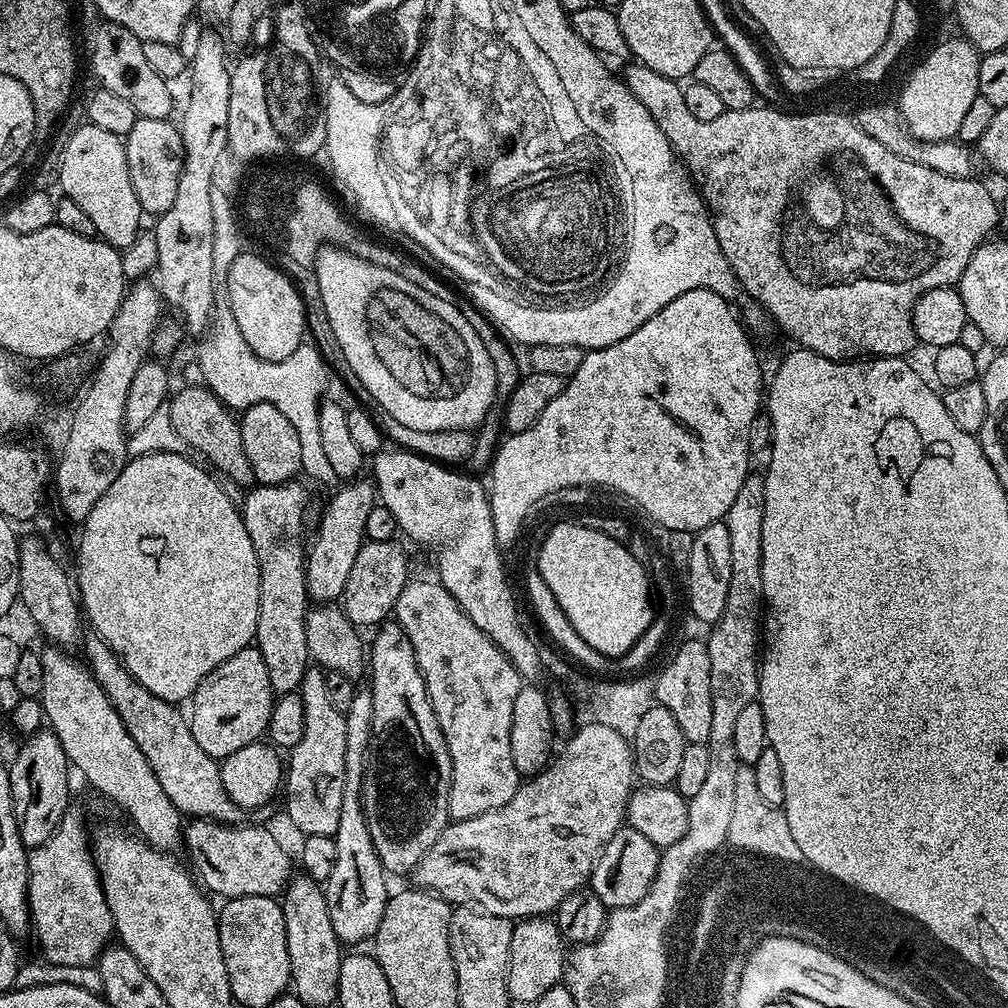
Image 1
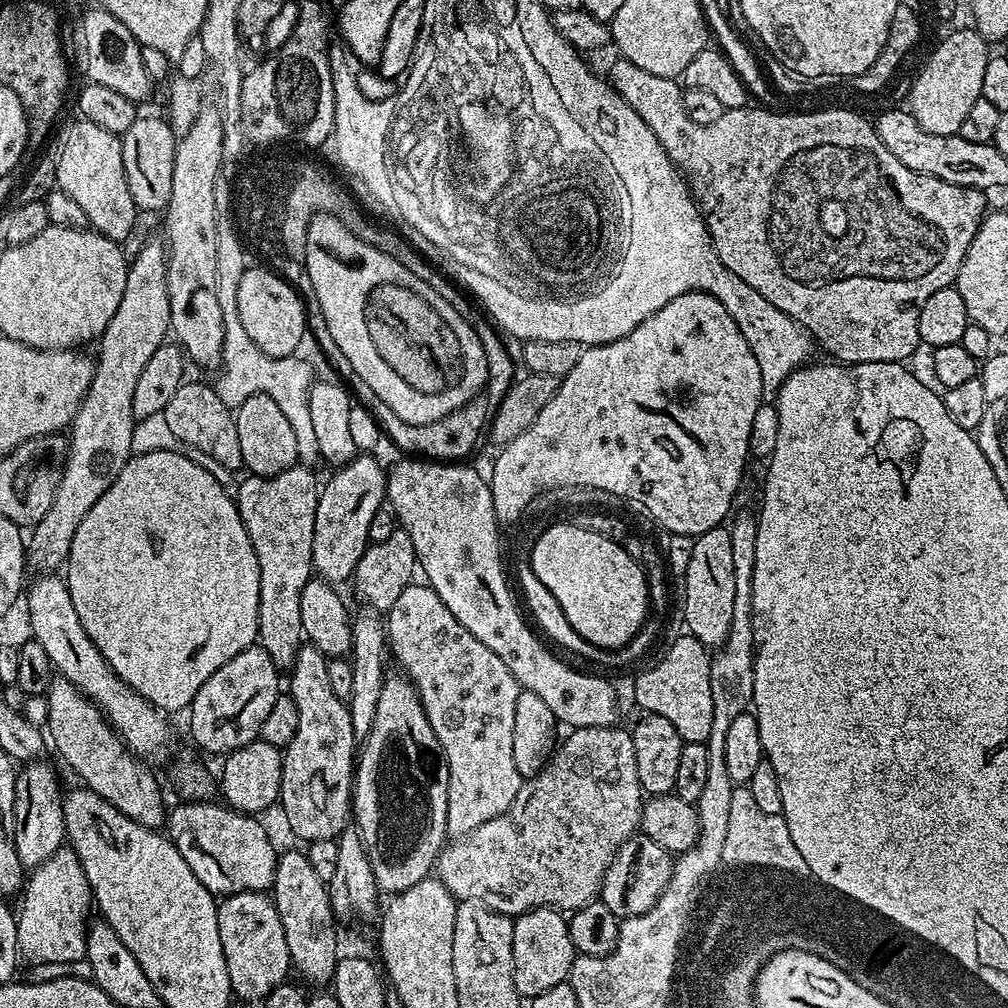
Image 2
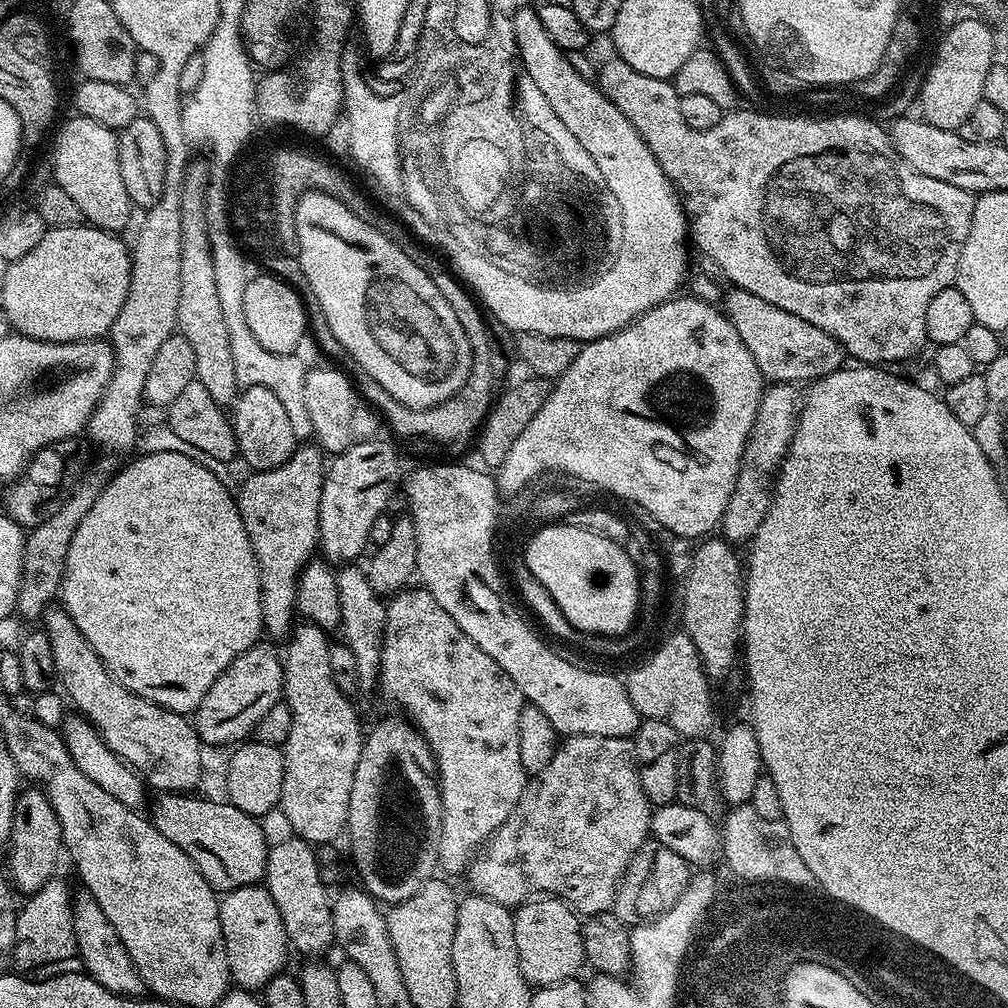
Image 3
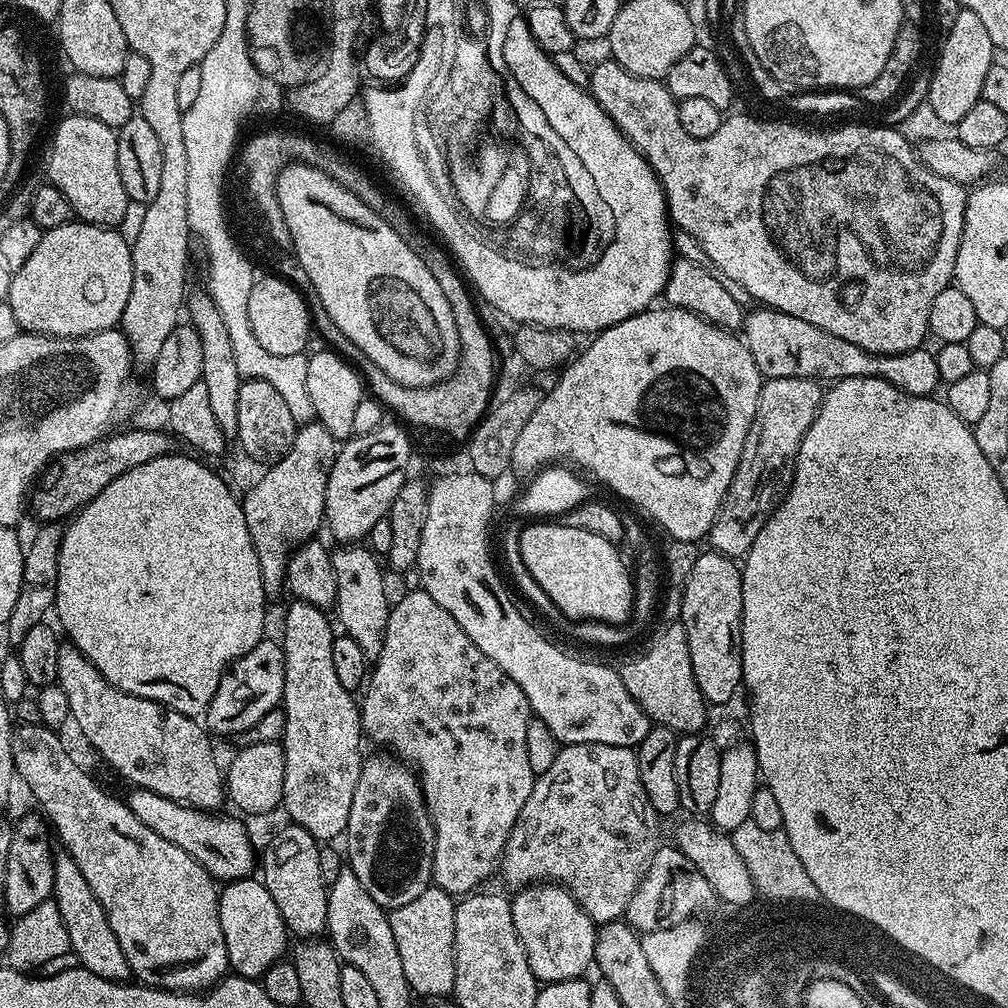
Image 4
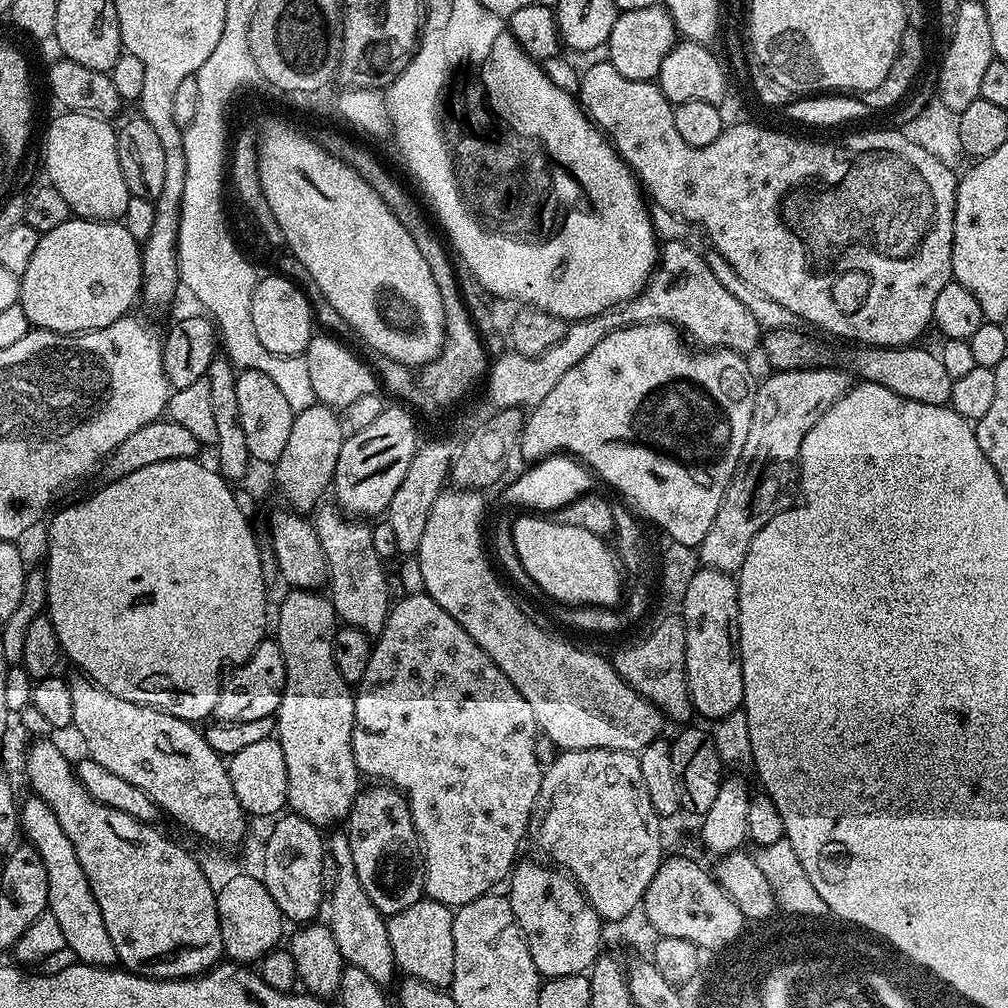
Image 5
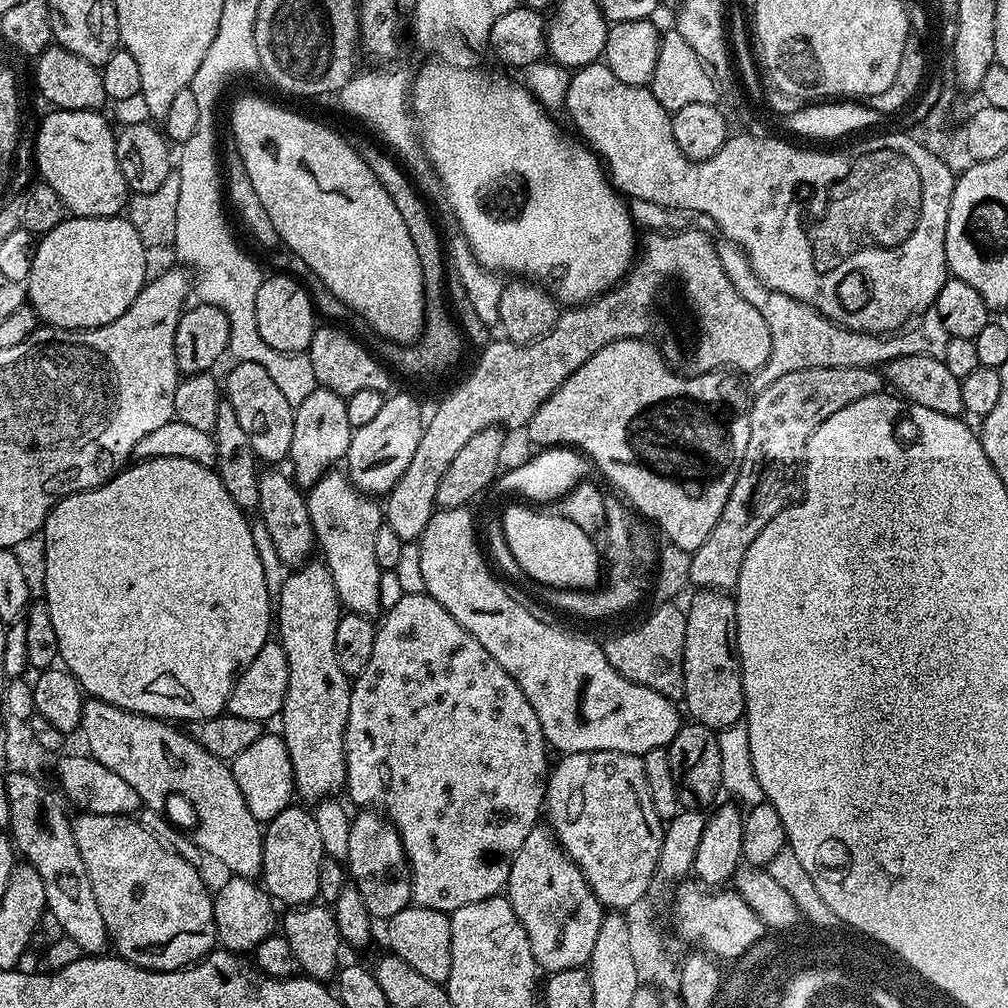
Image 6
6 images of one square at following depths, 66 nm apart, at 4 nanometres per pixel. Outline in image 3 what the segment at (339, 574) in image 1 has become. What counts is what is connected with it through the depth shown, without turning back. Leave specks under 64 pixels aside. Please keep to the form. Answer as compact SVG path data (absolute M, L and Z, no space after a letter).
M384 438L355 441L345 452L337 452L331 457L330 467L324 473L318 514L318 548L323 559L333 566L359 561L356 559L363 554L364 547L369 547L368 535L374 518L385 515L387 508L384 507L391 502L392 491L395 488L397 491L401 480L400 456Z

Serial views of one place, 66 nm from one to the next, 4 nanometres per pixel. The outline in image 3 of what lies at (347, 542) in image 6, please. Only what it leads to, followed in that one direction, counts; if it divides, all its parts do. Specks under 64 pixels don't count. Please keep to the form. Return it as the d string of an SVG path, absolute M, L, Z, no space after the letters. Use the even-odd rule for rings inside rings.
M344 566L337 571L338 602L342 606L342 618L338 629L342 634L342 642L350 646L358 665L358 682L360 692L377 691L380 682L380 663L382 662L382 646L386 630L386 614L388 613L381 593L374 590L368 581L368 573L360 566ZM381 600L381 601L380 601Z

